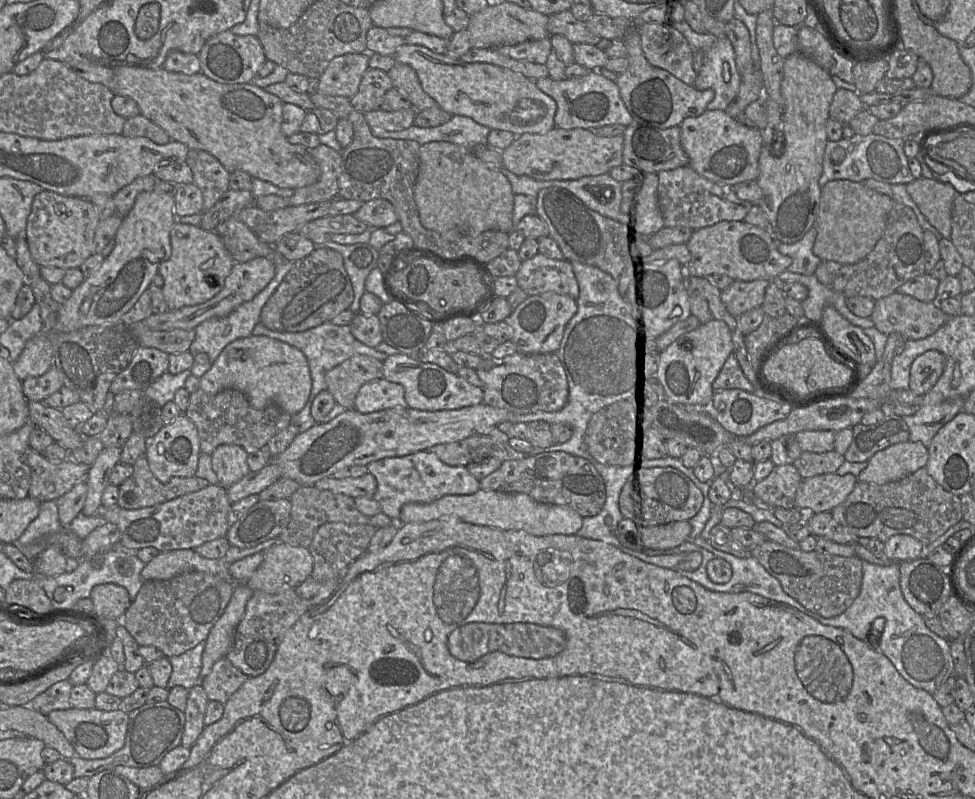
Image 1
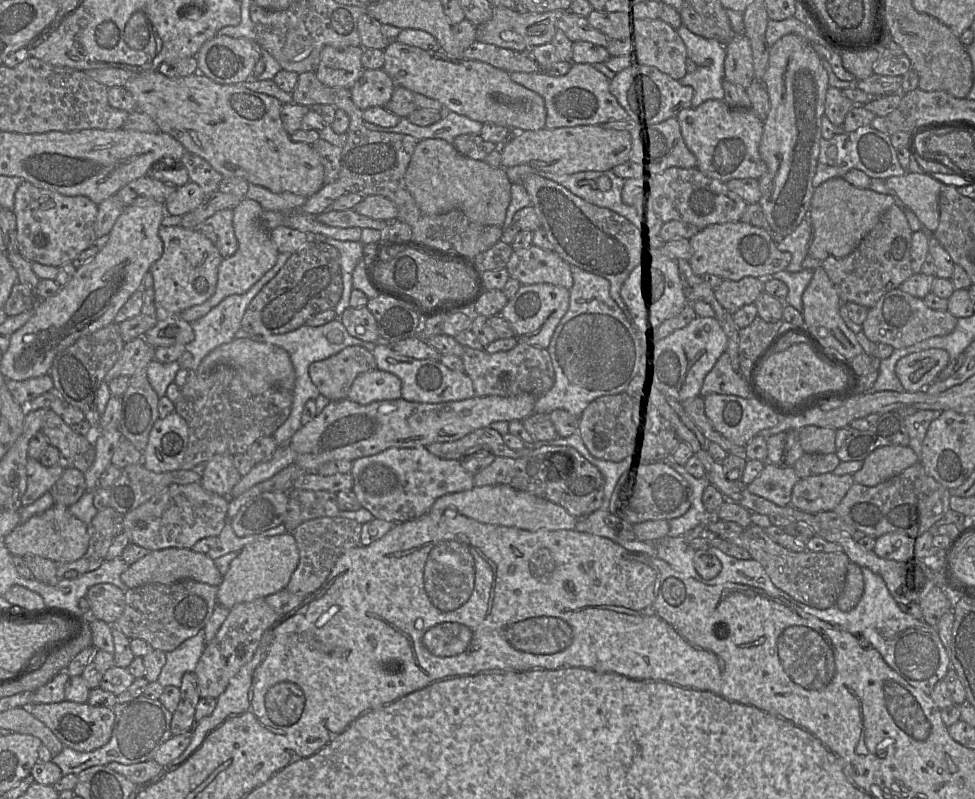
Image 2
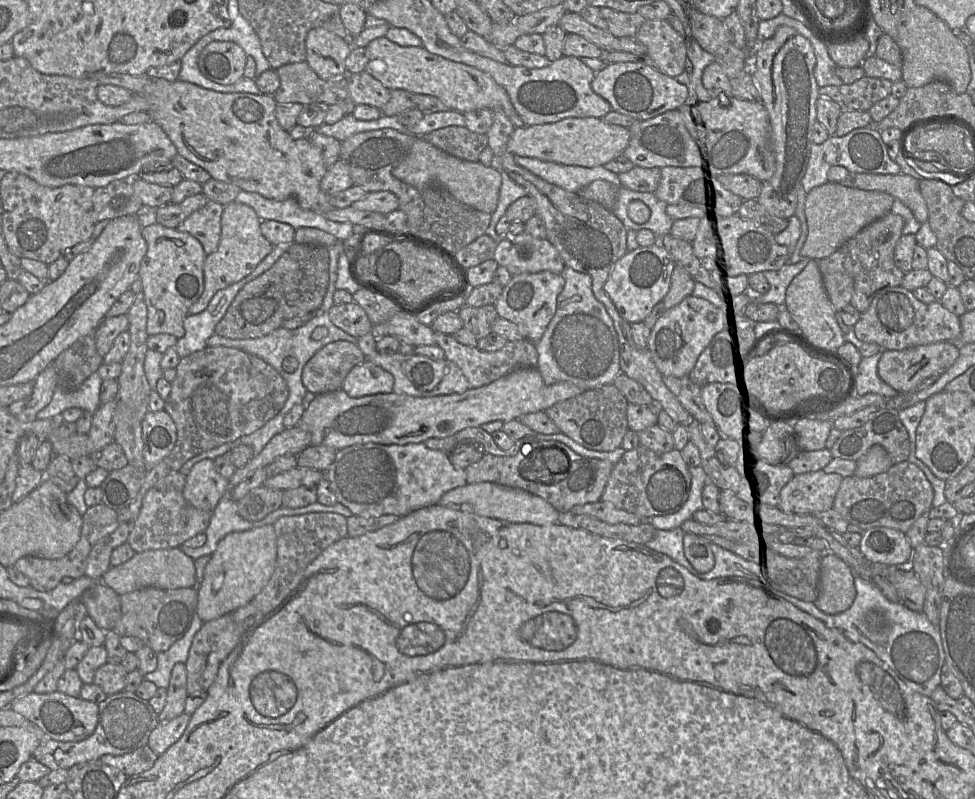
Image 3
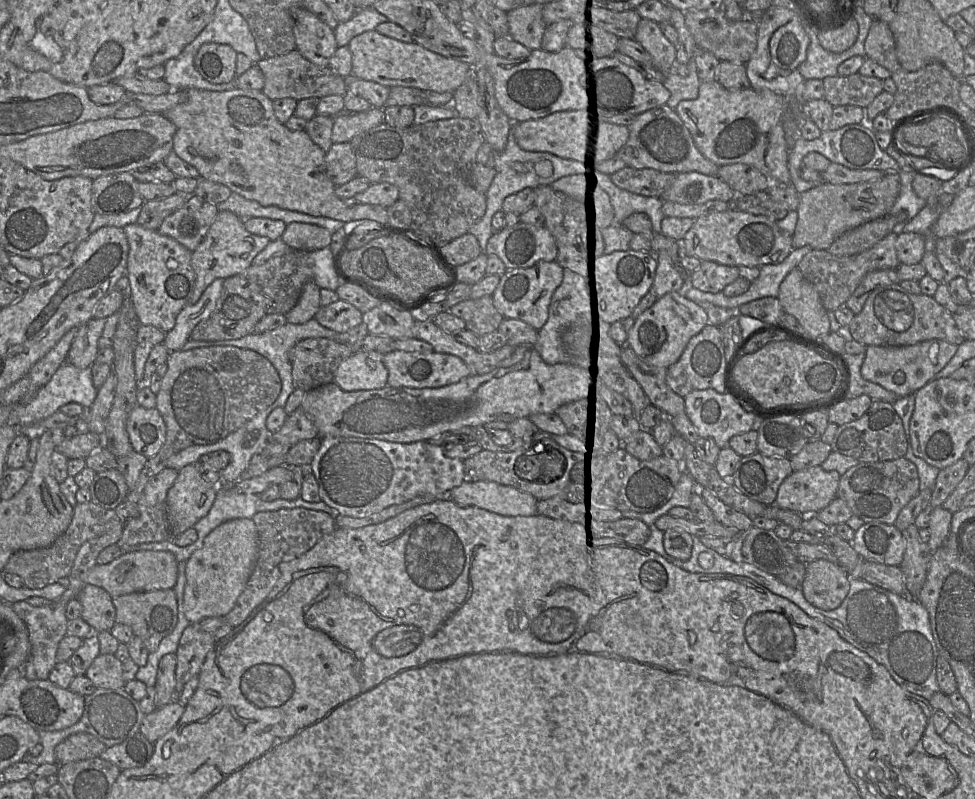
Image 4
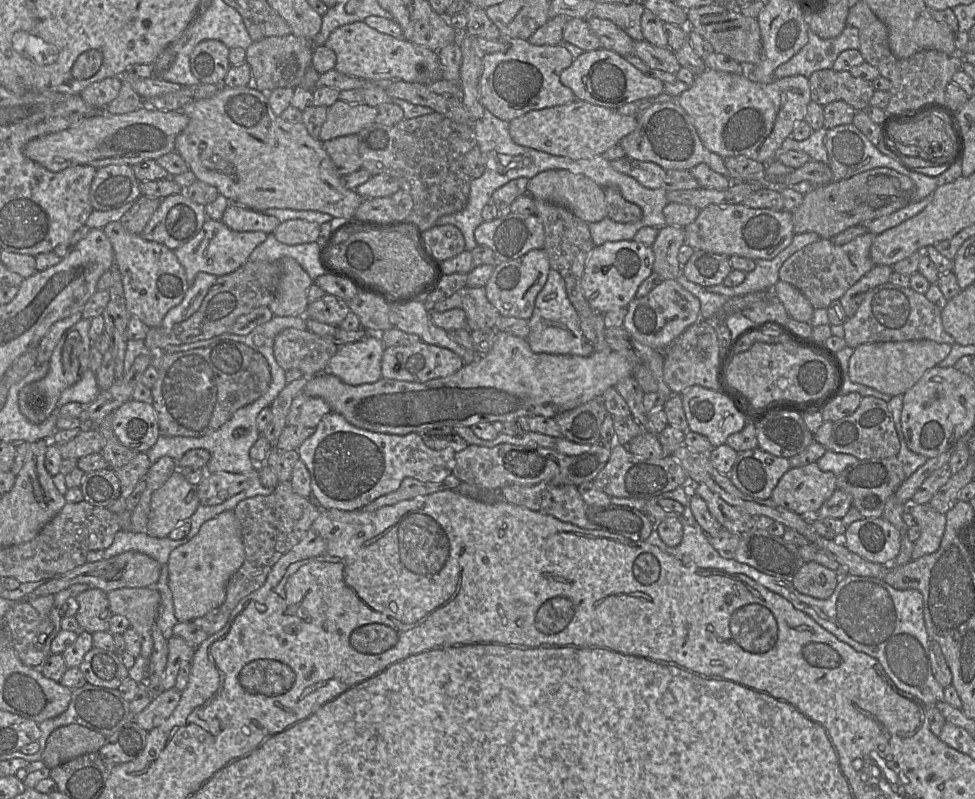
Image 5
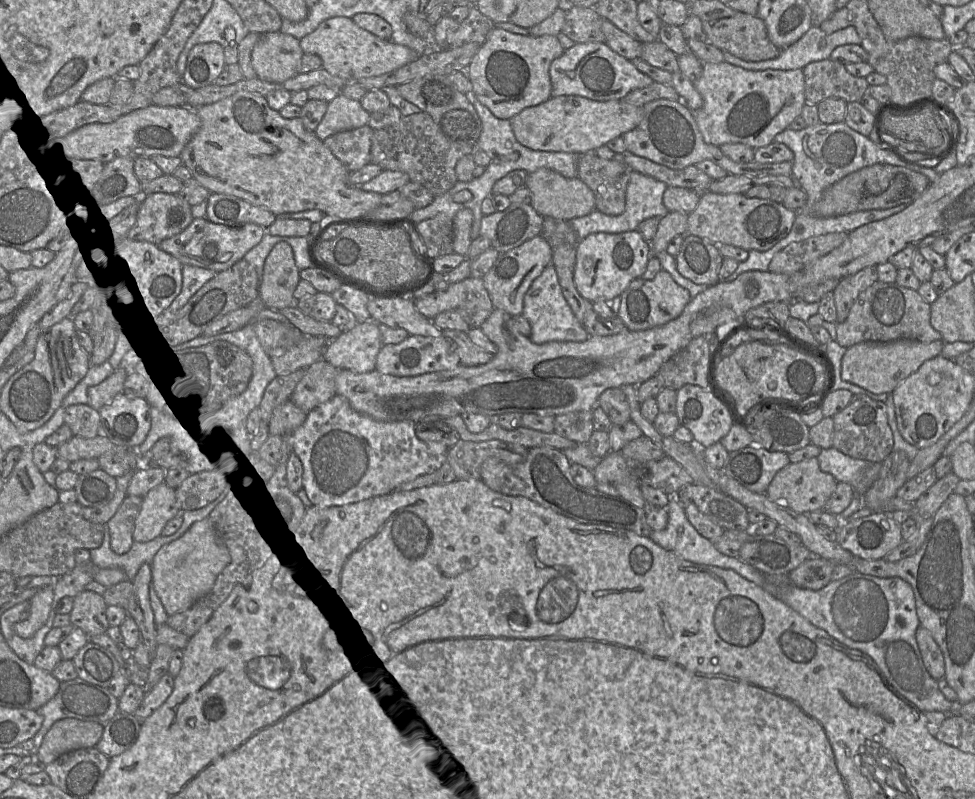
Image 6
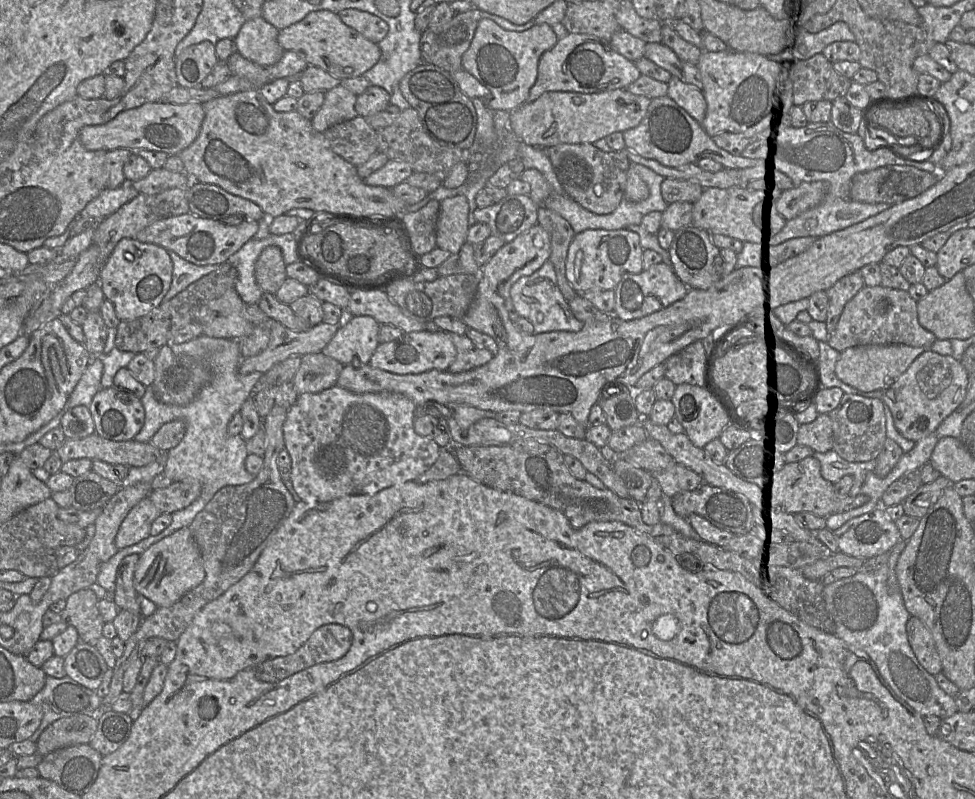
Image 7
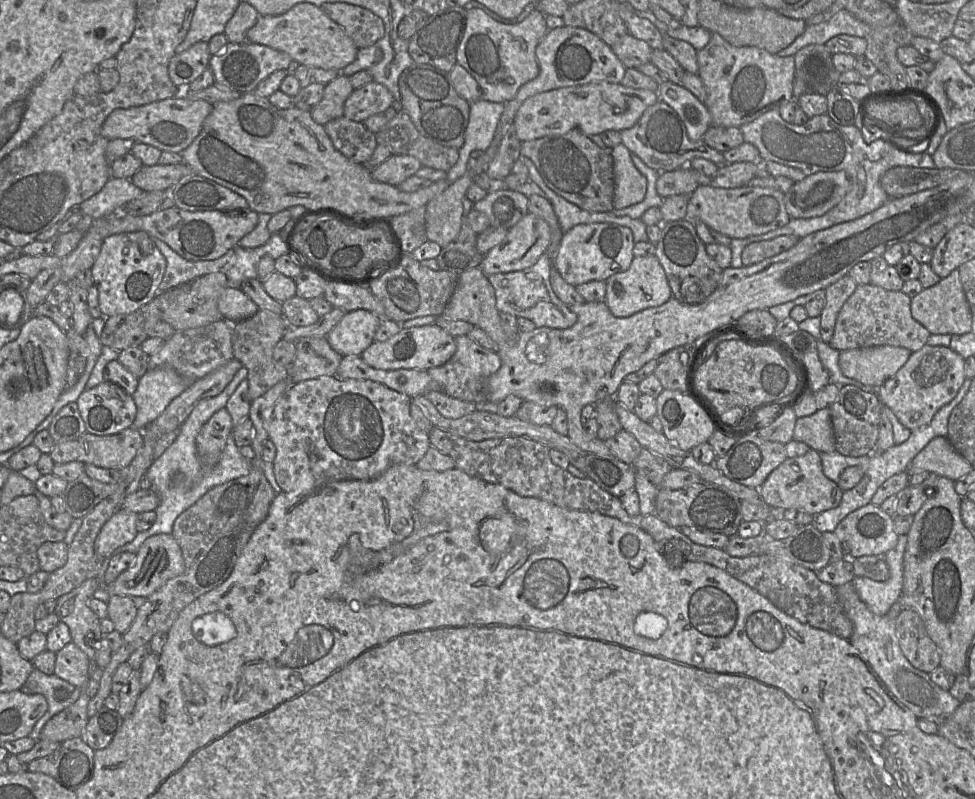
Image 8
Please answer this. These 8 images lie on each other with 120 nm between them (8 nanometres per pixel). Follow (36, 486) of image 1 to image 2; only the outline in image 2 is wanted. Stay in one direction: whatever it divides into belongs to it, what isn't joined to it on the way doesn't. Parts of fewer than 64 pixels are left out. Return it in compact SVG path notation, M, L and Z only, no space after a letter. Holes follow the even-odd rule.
M28 457L26 463L27 487L21 499L22 506L31 505L43 494L49 492L61 477L66 466L66 463L60 463L53 467L45 467L39 459Z

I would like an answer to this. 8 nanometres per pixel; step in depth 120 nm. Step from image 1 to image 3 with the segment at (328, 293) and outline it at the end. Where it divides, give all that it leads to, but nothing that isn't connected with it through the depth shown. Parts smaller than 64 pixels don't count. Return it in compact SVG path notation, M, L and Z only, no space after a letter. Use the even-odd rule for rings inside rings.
M293 242L269 270L239 290L214 334L231 339L259 338L280 328L287 319L314 314L322 306L328 282L328 248Z

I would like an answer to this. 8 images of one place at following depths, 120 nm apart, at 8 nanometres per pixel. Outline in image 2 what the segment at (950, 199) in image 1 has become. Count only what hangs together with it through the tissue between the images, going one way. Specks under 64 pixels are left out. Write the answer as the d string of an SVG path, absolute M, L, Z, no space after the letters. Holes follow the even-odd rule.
M907 172L885 179L885 184L934 233L939 225L939 194L943 182L928 175Z

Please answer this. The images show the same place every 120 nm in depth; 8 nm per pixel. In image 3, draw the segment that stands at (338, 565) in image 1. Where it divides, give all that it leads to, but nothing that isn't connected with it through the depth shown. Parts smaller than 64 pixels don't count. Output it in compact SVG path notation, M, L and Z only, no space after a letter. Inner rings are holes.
M332 512L281 516L272 526L277 543L275 569L265 587L250 602L263 614L275 610L295 592L302 581L305 569L316 557L331 544L348 536L347 518Z

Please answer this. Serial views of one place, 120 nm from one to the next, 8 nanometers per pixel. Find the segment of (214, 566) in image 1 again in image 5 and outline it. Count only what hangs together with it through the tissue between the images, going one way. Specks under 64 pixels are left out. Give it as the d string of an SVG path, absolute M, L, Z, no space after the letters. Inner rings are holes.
M128 551L110 559L85 563L60 577L50 579L27 595L27 599L22 601L29 602L40 596L55 595L75 584L86 584L92 589L99 589L105 593L121 588L155 588L160 572L161 565L155 559L143 553Z

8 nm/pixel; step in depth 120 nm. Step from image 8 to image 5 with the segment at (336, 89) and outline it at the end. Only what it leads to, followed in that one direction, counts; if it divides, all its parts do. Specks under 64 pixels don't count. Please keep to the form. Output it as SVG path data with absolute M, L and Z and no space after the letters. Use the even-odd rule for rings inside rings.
M341 99L327 108L327 118L319 139L323 142L347 135L359 134L375 122L378 109L367 104L350 104Z

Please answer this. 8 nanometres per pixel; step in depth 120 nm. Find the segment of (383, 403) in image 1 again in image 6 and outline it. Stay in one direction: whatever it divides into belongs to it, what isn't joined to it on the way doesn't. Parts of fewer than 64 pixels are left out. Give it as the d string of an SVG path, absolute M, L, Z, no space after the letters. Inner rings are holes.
M369 320L357 323L351 329L344 329L336 339L329 342L324 350L323 358L338 370L370 372L376 370L376 360L382 346L379 324Z

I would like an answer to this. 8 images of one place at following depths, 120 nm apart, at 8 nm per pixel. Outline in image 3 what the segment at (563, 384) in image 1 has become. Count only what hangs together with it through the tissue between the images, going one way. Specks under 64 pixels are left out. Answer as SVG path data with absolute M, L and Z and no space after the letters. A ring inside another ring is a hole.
M434 332L434 335L436 345L444 351L447 360L455 363L462 370L469 381L470 388L479 388L488 385L520 368L537 368L538 352L535 344L526 339L508 341L498 351L485 352L478 347L466 346L459 343L452 335L441 332Z

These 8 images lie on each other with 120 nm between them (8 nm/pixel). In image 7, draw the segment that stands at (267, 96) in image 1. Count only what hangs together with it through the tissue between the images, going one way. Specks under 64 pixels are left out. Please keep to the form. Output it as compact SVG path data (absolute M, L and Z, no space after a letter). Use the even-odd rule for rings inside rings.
M258 89L237 92L229 95L219 96L202 104L205 118L202 122L200 132L195 141L178 156L184 163L185 173L192 181L214 184L227 192L253 201L261 207L265 216L275 218L286 214L291 209L311 209L319 214L354 214L358 216L392 215L406 212L407 205L404 201L395 197L391 189L382 186L367 185L357 173L357 167L336 154L331 148L330 142L322 132L318 132L312 126L312 122L302 116L298 111L277 112L273 106L266 101Z

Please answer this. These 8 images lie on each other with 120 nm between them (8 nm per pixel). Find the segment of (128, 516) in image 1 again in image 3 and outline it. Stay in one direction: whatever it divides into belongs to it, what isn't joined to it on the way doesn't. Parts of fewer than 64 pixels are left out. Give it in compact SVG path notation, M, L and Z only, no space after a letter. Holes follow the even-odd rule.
M174 472L147 491L127 539L127 543L136 553L155 549L178 548L186 540L205 532L210 523L211 512L199 510L185 500L183 497L185 481L186 475Z

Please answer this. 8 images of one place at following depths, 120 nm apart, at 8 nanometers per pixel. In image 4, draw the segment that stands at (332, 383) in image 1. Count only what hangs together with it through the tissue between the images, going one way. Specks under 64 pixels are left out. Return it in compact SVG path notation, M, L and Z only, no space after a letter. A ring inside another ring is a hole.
M306 338L289 353L295 388L305 391L334 381L339 364L353 352L344 343L328 338Z

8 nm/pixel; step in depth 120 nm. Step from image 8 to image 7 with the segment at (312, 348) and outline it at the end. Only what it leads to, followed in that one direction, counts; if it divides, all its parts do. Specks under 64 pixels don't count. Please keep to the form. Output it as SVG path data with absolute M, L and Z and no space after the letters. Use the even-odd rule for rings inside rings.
M323 352L301 357L300 366L293 378L298 394L318 393L336 385L344 365Z

